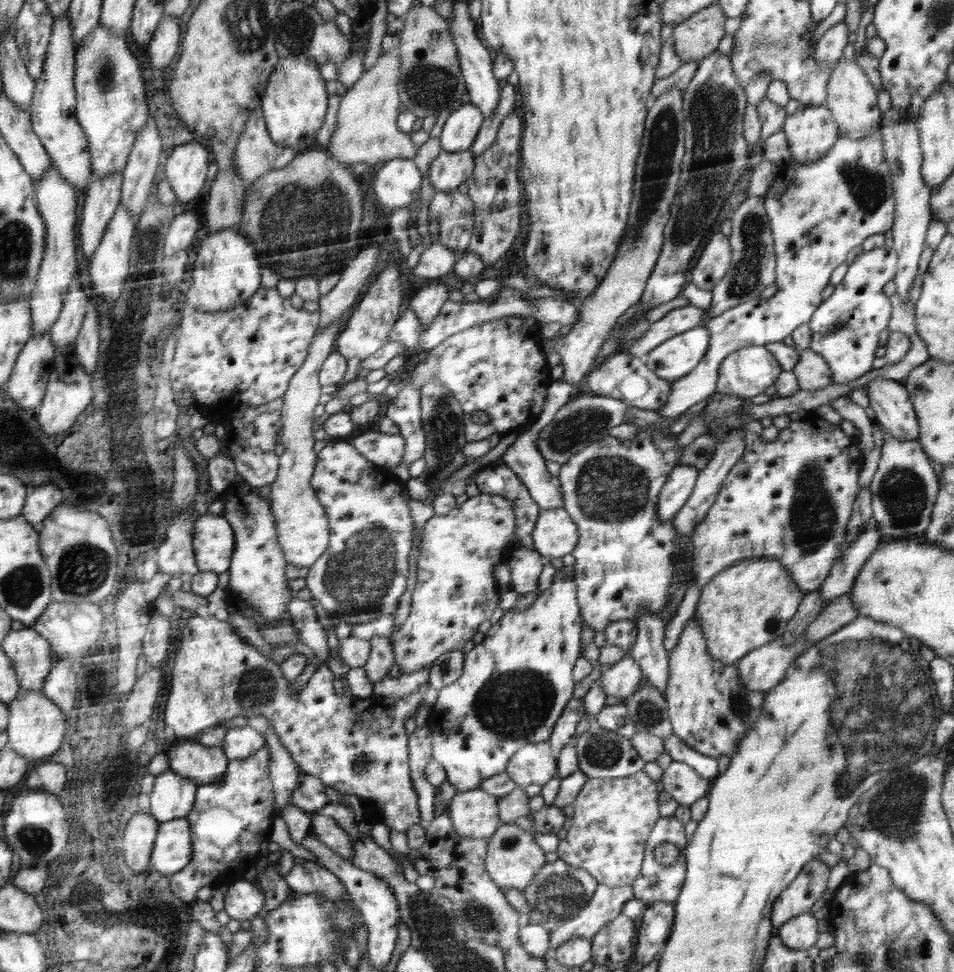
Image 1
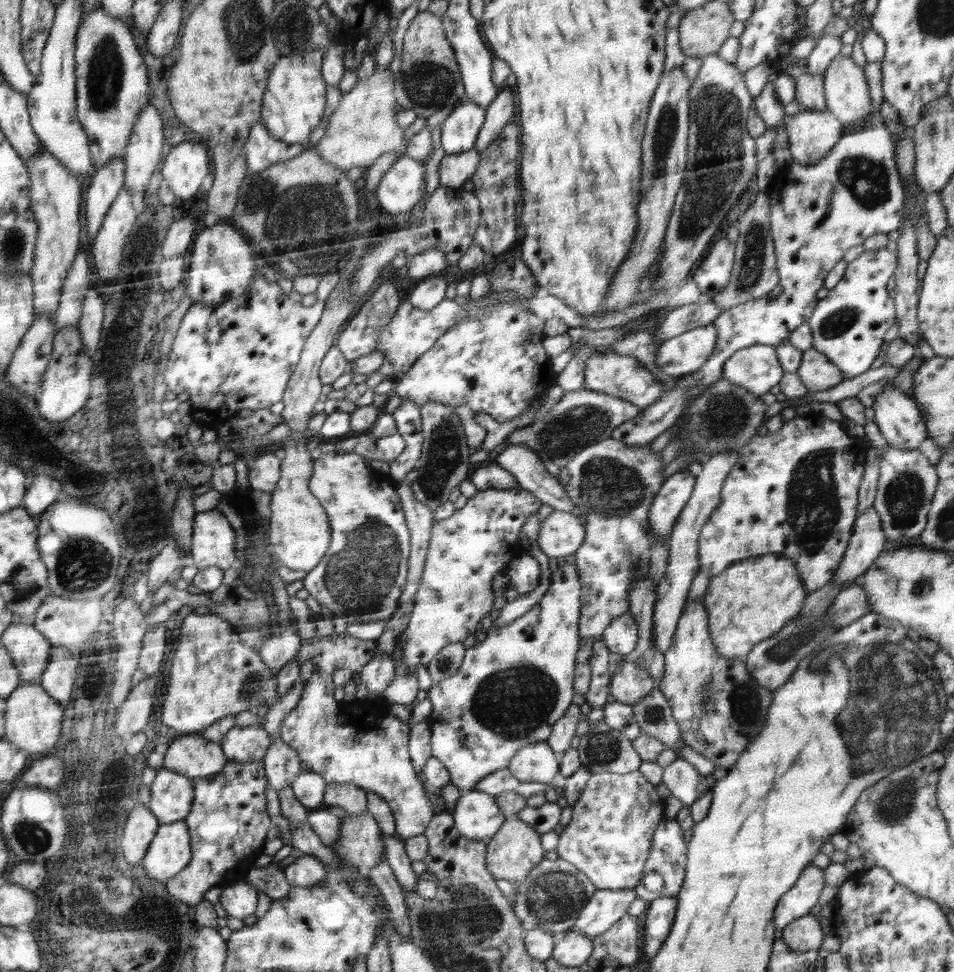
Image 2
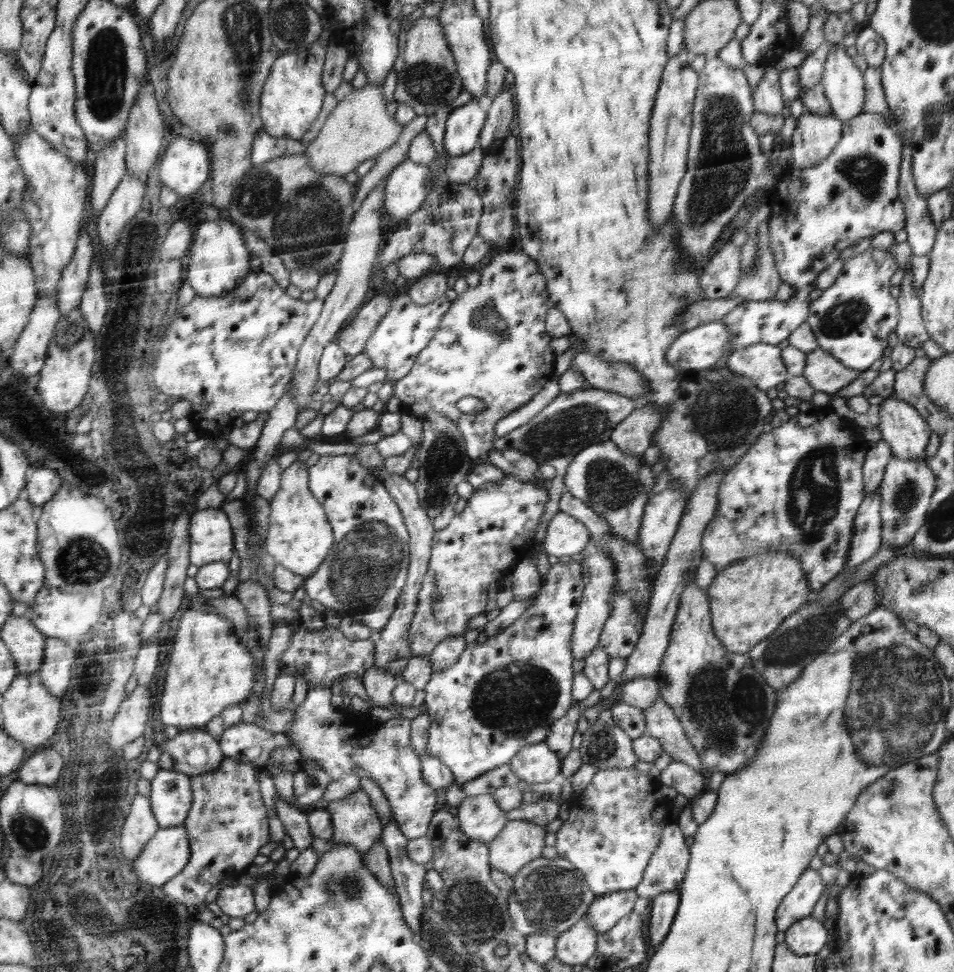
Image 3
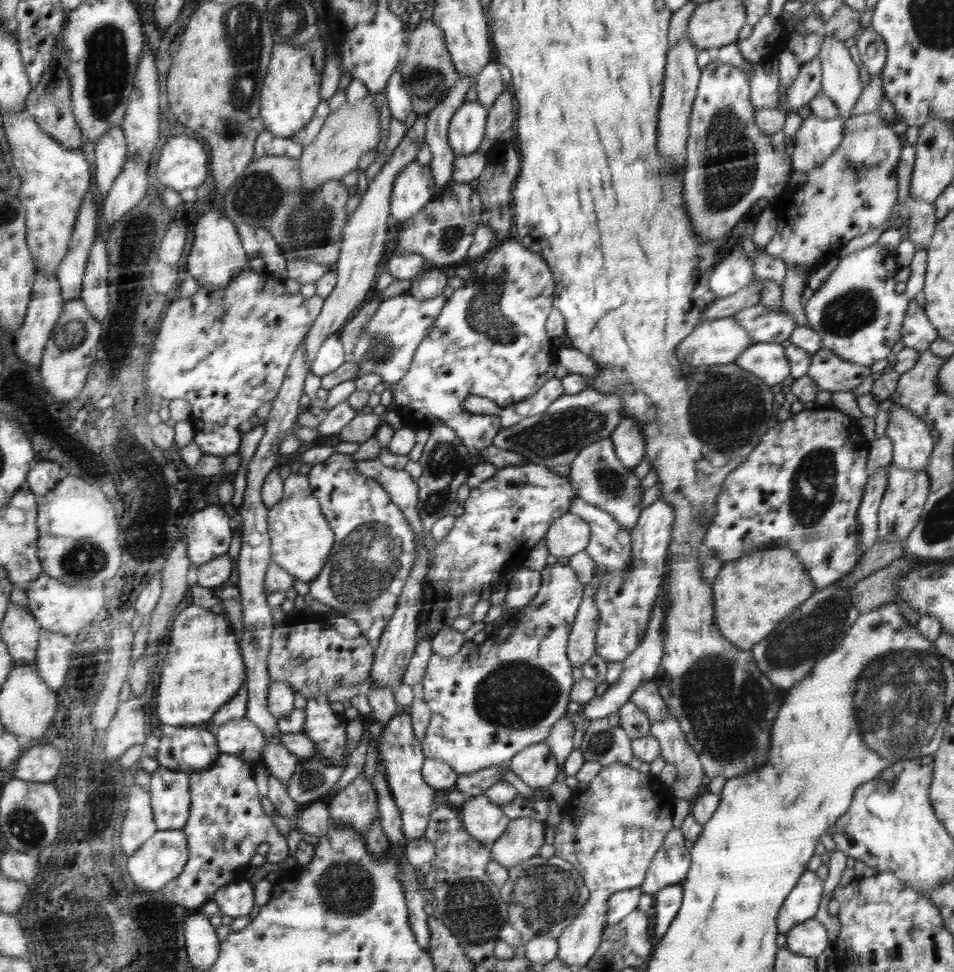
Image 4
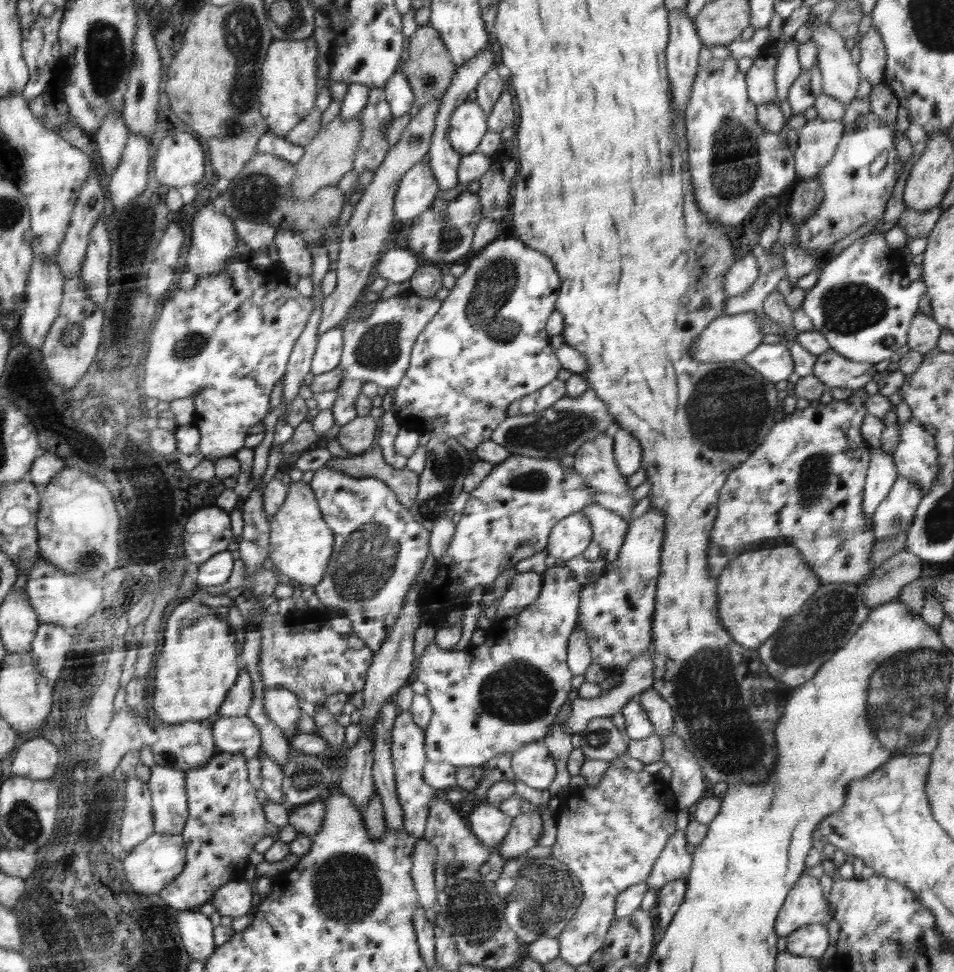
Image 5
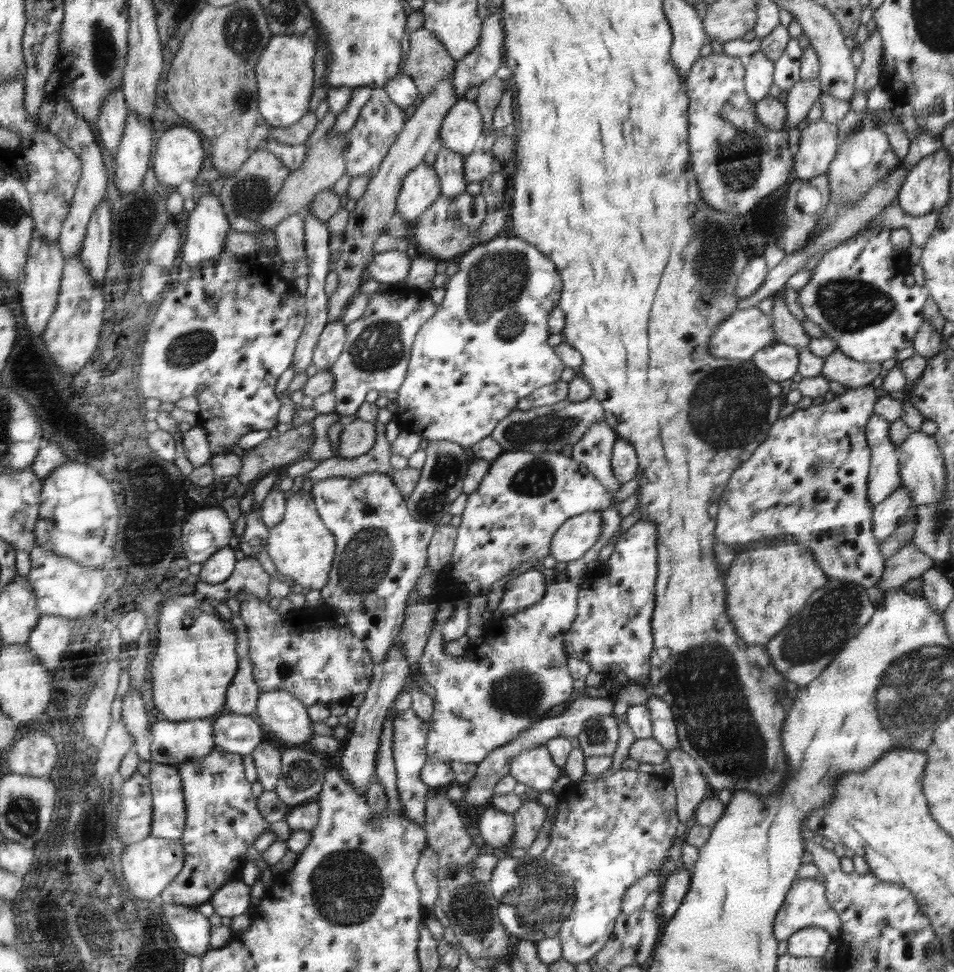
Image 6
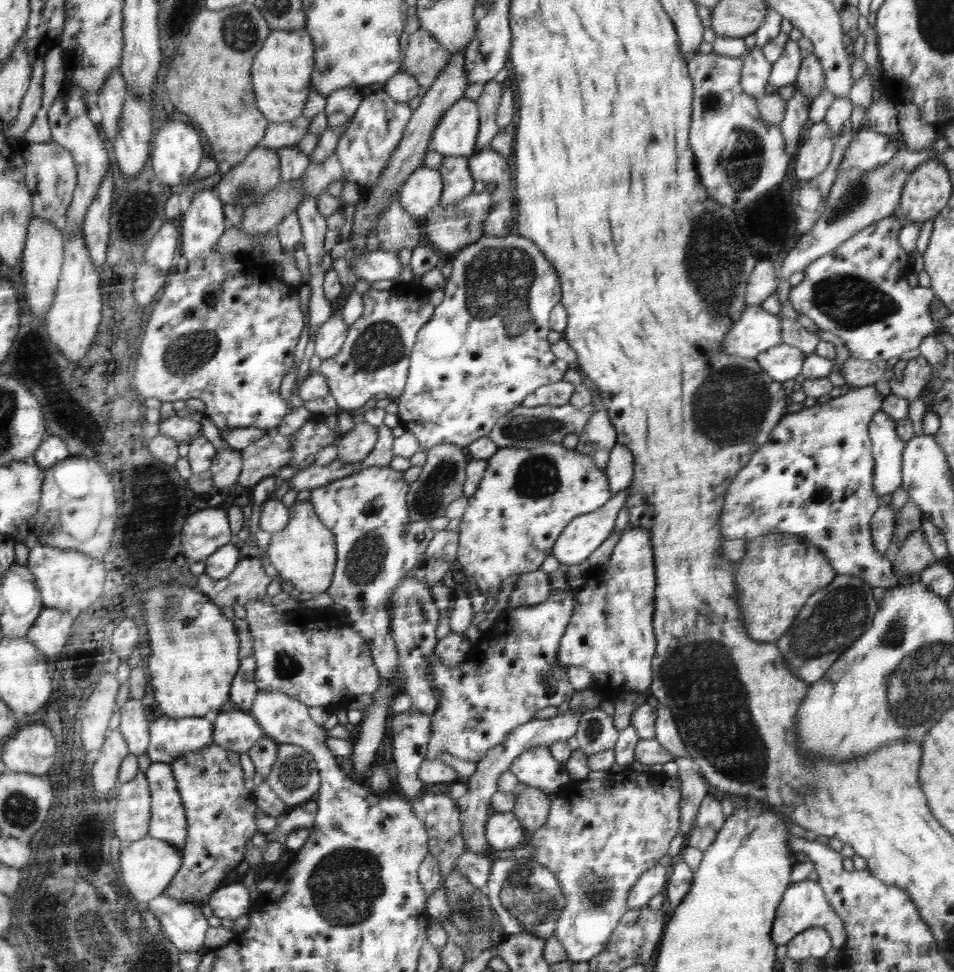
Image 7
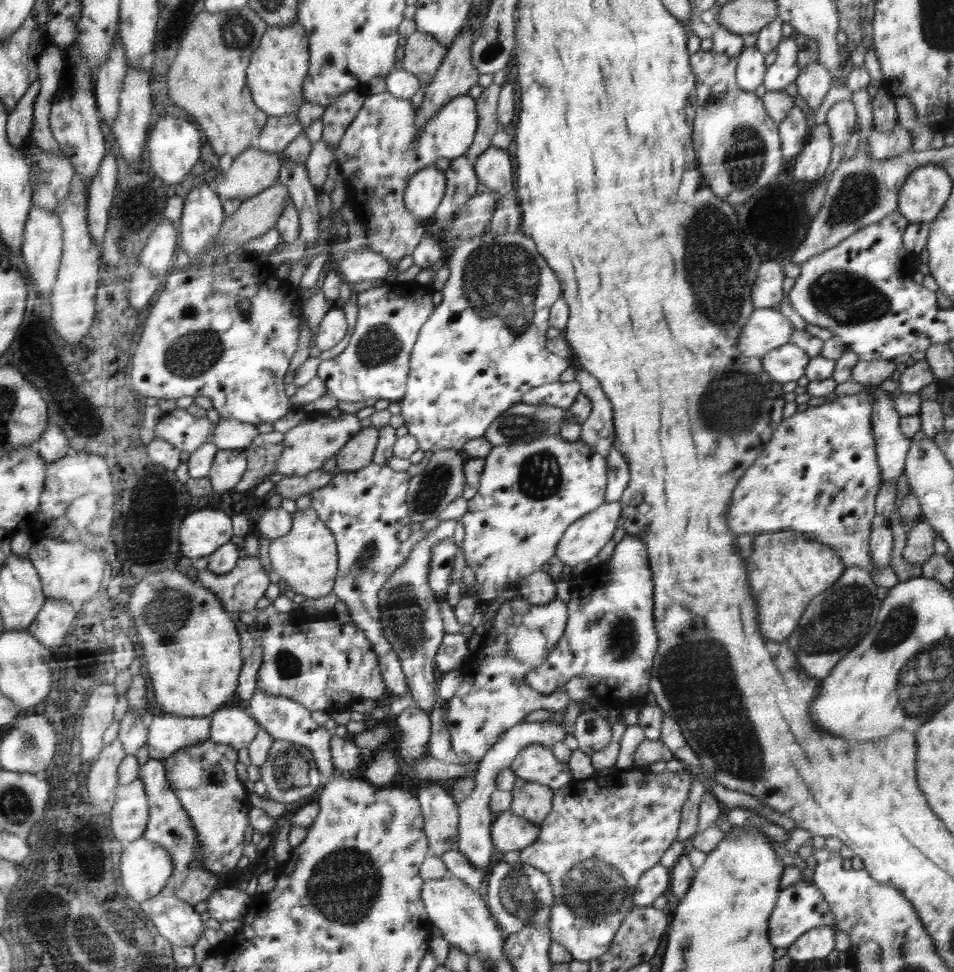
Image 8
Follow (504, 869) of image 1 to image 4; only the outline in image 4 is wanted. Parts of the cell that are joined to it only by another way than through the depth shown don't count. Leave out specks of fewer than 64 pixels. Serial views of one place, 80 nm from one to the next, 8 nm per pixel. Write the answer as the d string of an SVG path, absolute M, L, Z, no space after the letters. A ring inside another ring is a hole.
M533 818L510 820L502 836L489 844L492 848L492 860L512 868L538 854L538 848L544 844L544 826Z

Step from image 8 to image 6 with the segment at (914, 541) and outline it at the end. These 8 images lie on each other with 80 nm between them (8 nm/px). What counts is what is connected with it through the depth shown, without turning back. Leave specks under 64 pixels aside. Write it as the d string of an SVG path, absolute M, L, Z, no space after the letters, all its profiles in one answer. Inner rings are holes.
M909 542L886 559L882 576L875 586L884 593L896 590L908 580L919 578L929 568L932 568L934 563L933 558L926 556L913 545L913 542Z

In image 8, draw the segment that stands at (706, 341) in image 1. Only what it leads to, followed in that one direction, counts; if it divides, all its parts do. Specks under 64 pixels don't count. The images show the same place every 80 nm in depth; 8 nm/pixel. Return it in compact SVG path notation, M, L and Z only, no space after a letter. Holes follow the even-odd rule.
M755 308L753 316L746 321L737 349L746 357L762 358L770 350L784 346L797 335L798 331L779 311L772 308Z

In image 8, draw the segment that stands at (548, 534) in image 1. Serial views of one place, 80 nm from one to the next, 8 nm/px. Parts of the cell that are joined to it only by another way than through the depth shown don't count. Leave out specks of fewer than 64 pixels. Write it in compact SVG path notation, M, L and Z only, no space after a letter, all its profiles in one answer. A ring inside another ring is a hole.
M618 501L605 503L593 510L594 514L585 514L582 522L574 521L570 530L566 529L566 538L562 546L557 546L555 554L565 565L578 566L598 554L598 550L608 544L612 538L622 513L622 503Z

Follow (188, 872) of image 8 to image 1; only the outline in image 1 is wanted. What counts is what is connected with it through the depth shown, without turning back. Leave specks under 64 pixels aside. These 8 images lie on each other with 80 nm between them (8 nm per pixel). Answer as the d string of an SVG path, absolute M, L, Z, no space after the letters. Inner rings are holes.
M172 769L155 777L149 794L150 812L161 823L188 818L194 810L199 785Z

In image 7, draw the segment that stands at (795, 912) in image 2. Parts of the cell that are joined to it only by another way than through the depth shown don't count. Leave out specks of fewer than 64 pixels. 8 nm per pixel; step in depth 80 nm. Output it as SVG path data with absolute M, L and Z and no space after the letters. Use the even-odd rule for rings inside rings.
M812 876L789 884L776 910L774 922L772 922L771 937L777 945L786 944L796 934L800 934L804 930L820 928L826 930L826 933L831 936L833 947L841 950L844 948L847 939L844 927L842 919L826 900L823 888L818 884L816 878Z

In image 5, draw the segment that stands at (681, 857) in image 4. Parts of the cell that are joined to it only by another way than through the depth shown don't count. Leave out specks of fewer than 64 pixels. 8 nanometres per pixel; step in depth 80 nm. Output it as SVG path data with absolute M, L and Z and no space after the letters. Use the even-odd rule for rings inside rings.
M677 830L670 836L645 880L649 890L658 891L666 883L687 876L692 858L686 851L686 844L685 832Z

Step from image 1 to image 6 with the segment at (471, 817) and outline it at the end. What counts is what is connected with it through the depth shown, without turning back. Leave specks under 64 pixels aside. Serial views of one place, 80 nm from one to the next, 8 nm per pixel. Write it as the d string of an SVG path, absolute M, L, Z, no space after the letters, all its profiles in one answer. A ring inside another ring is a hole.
M492 805L481 810L477 824L485 844L493 847L508 845L516 829L513 815L495 809Z

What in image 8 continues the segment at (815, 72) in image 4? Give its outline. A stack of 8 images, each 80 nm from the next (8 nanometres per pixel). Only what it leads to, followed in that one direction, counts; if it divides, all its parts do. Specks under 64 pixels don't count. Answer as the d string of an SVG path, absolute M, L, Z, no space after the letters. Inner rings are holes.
M794 105L779 125L781 153L783 158L791 159L802 150L806 133L809 131L806 116L802 109Z

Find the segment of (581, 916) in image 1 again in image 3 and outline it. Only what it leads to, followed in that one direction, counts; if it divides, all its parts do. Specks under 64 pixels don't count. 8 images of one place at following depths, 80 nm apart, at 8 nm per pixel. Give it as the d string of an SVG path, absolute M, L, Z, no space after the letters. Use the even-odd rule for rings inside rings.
M634 889L606 893L595 897L585 914L592 919L598 934L602 934L612 929L623 916L633 912L638 897Z

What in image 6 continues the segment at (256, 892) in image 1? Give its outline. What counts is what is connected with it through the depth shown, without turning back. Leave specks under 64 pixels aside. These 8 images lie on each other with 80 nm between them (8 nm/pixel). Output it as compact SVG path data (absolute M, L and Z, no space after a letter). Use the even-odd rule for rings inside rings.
M243 880L226 883L213 894L210 903L221 917L240 916L250 906L250 886Z

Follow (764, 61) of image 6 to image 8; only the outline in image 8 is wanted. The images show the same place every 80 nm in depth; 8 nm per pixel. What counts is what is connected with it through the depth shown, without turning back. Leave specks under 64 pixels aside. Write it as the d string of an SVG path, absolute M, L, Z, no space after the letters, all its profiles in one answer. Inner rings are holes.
M755 46L742 49L737 56L737 82L742 90L755 91L760 84L763 84L767 71L764 57L765 54Z

